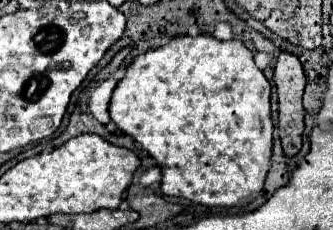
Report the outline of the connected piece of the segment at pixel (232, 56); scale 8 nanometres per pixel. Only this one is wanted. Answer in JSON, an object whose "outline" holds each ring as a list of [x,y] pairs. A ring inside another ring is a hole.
{"outline":[[[175,36],[165,46],[159,46],[155,50],[147,50],[145,54],[139,54],[125,70],[125,76],[117,82],[111,102],[109,102],[109,114],[111,120],[117,124],[119,130],[133,136],[149,154],[155,158],[157,166],[161,168],[161,192],[167,196],[179,196],[187,198],[195,204],[203,206],[245,206],[251,200],[255,200],[261,190],[263,182],[271,164],[271,150],[273,150],[273,124],[271,124],[271,104],[269,104],[271,84],[263,76],[263,72],[253,62],[253,52],[241,42],[241,40],[229,40],[221,42],[213,36]]]}

